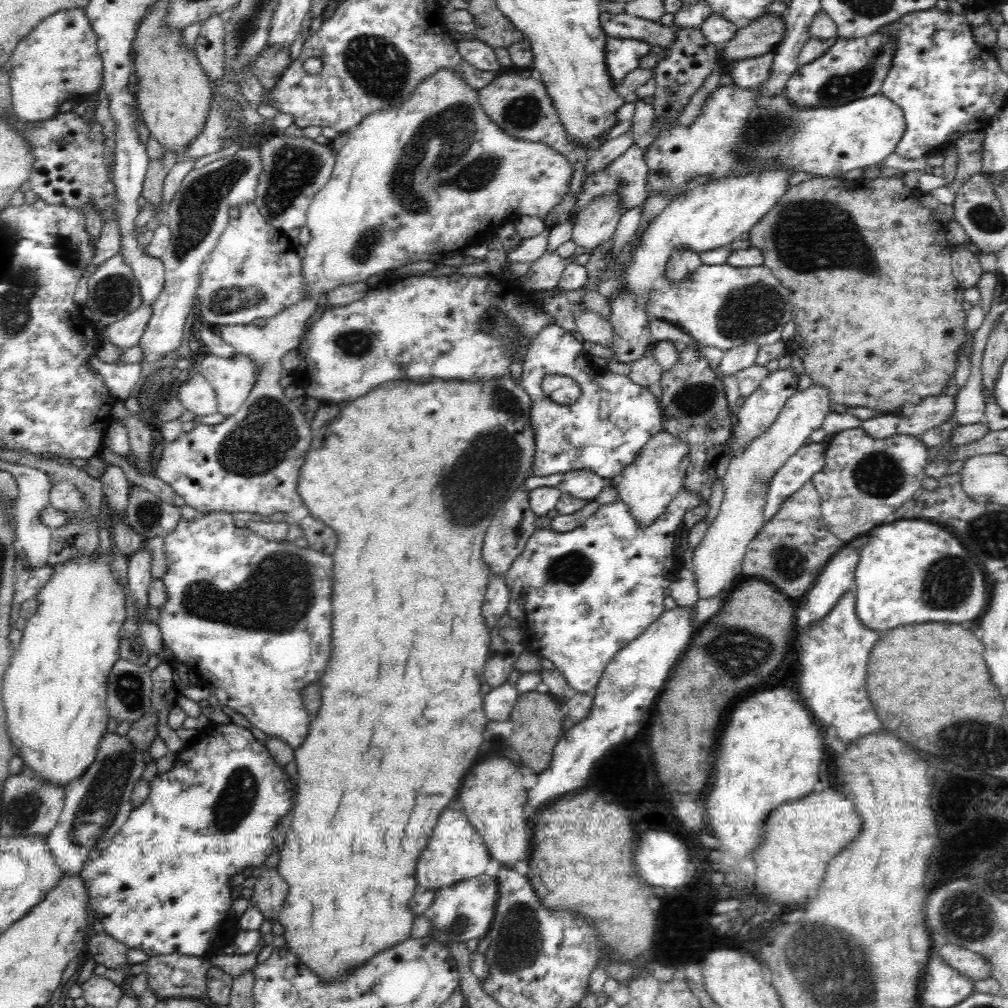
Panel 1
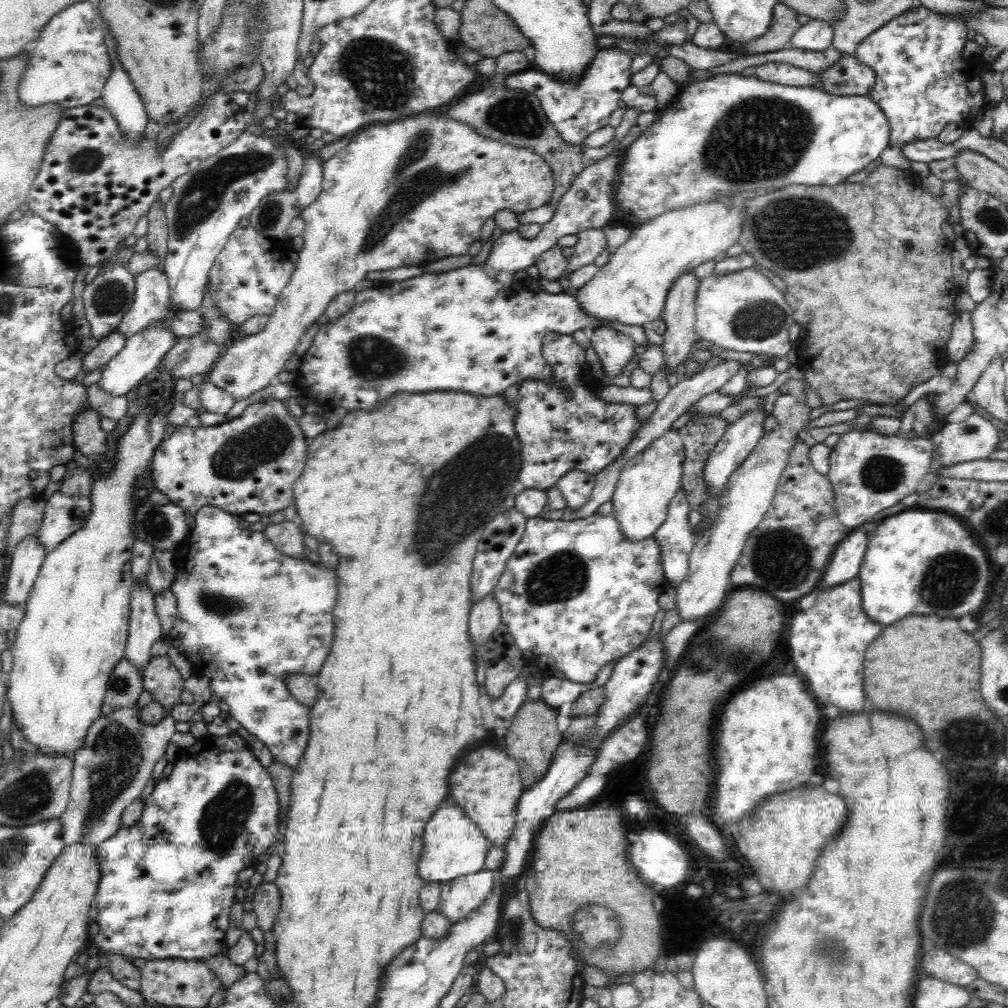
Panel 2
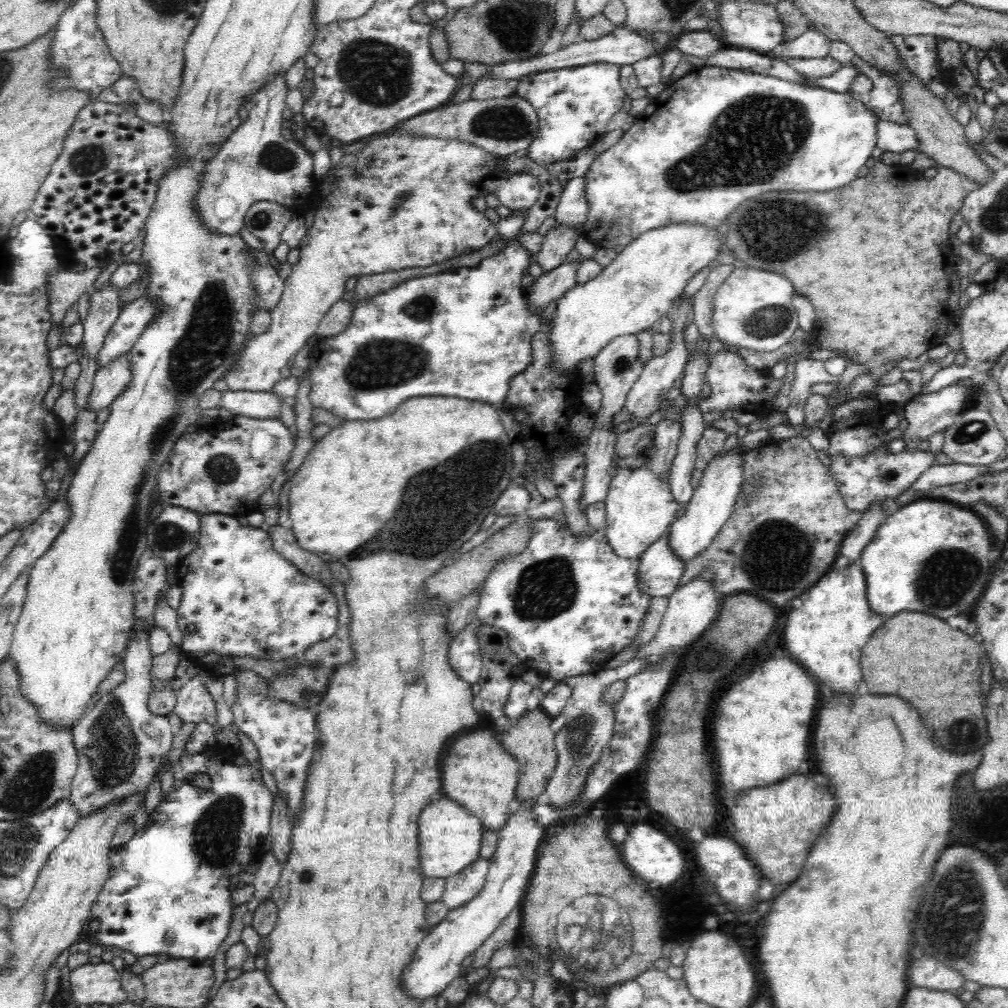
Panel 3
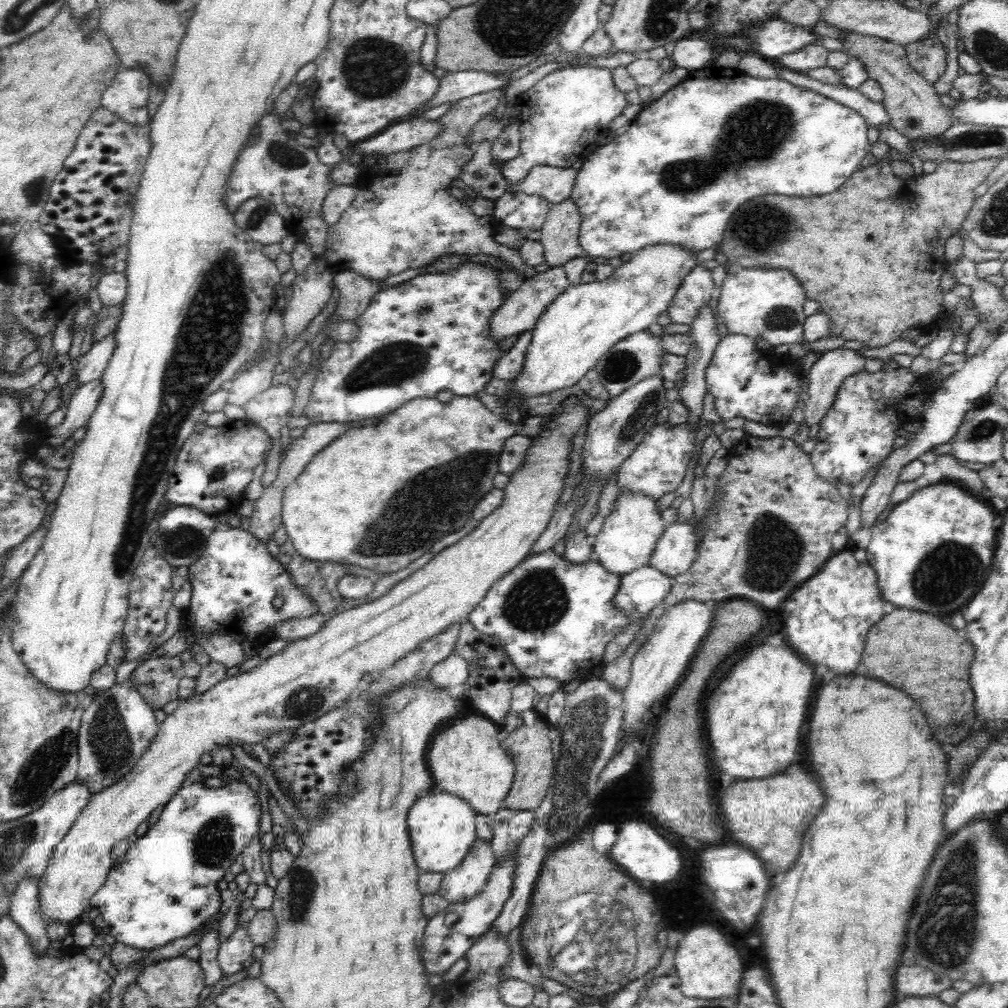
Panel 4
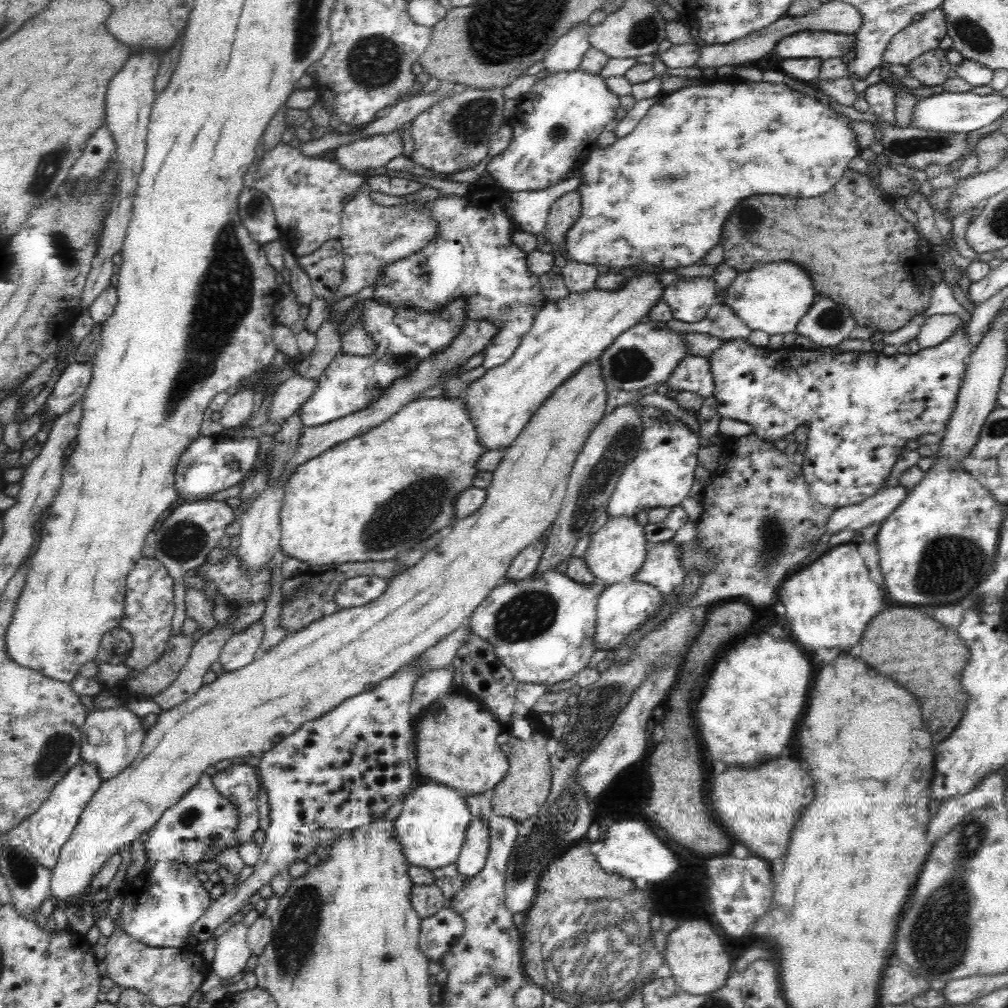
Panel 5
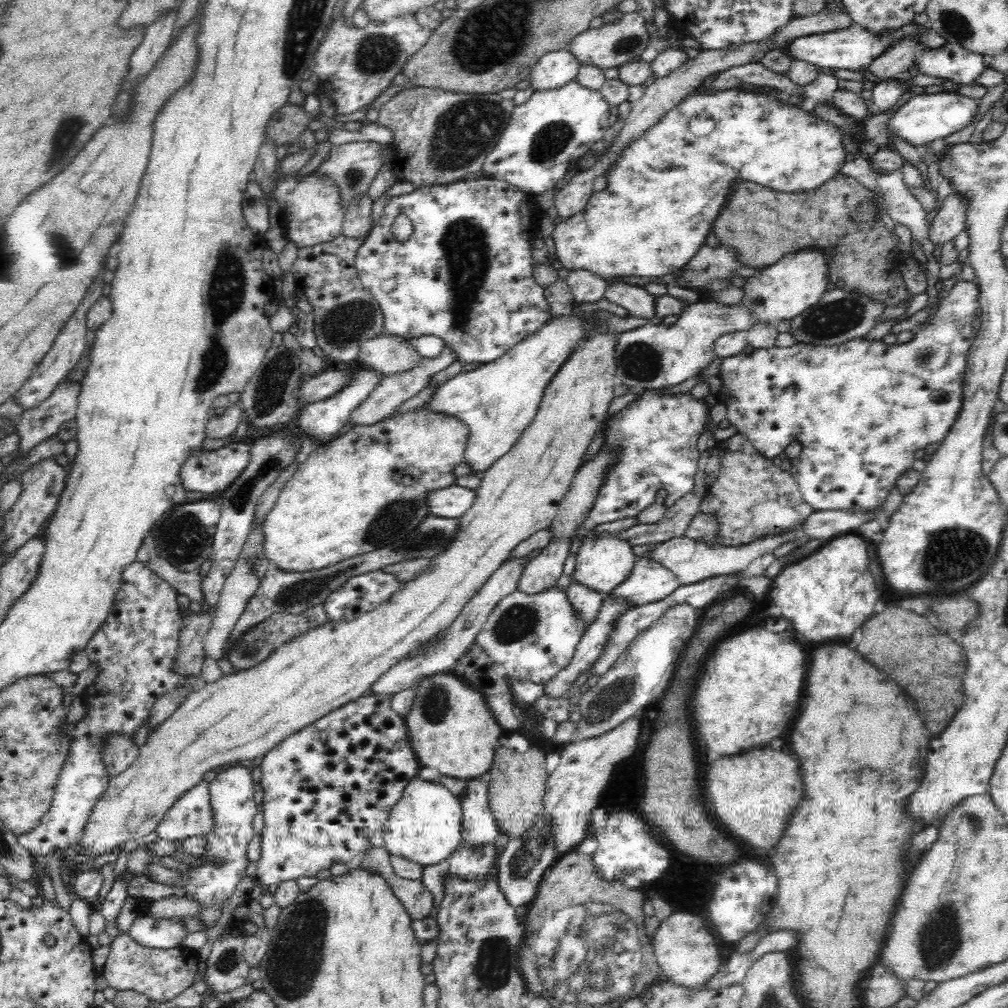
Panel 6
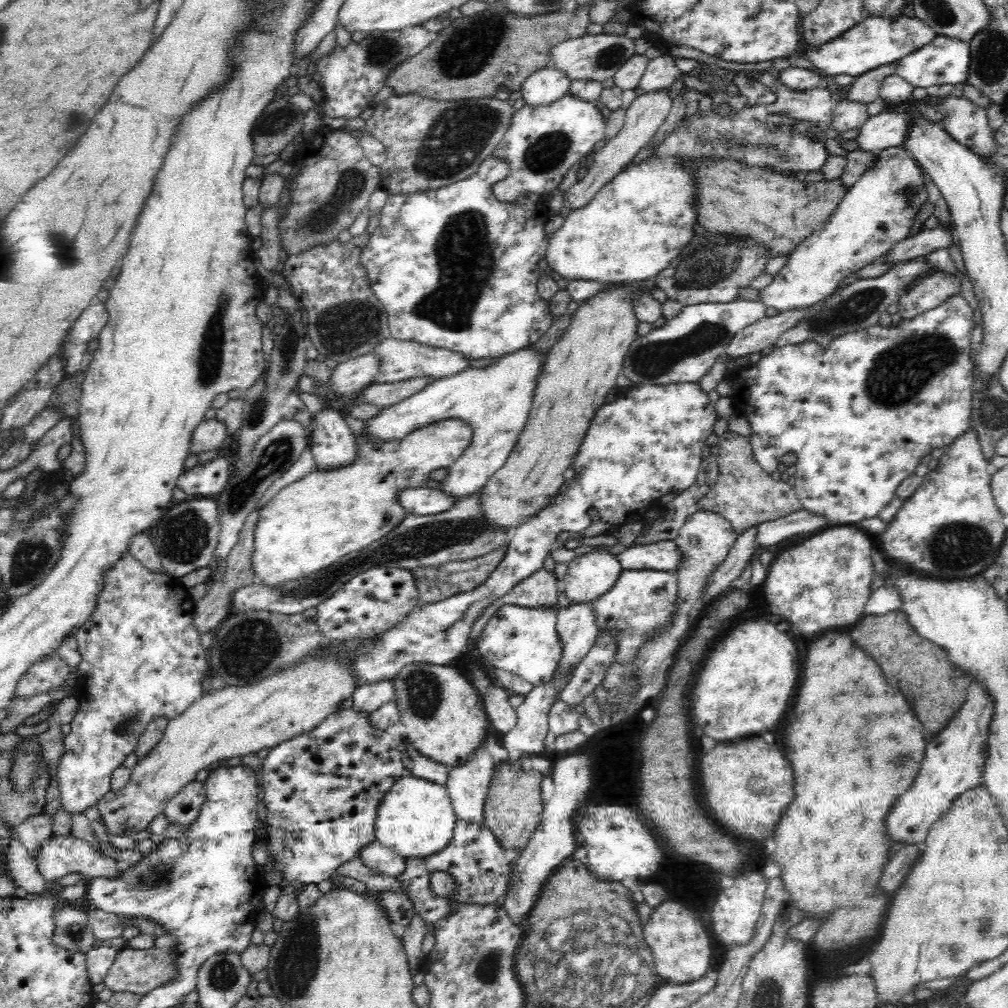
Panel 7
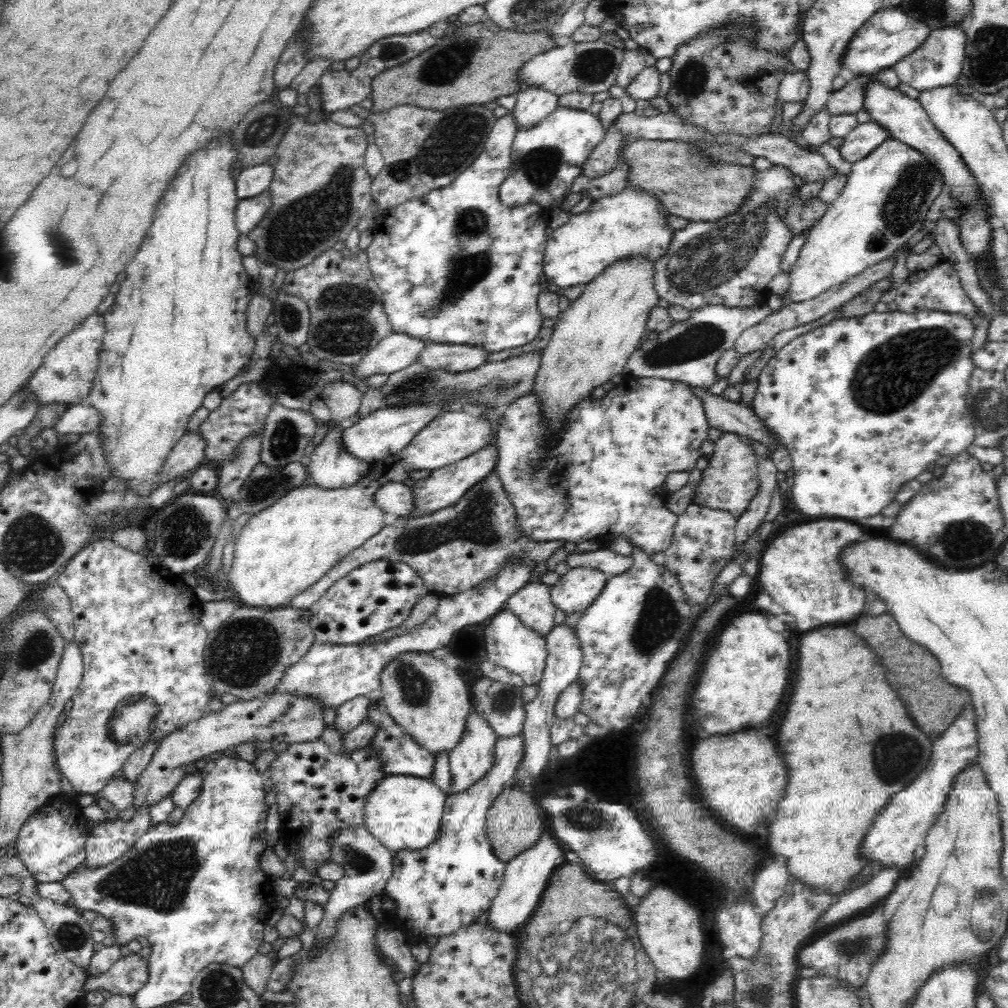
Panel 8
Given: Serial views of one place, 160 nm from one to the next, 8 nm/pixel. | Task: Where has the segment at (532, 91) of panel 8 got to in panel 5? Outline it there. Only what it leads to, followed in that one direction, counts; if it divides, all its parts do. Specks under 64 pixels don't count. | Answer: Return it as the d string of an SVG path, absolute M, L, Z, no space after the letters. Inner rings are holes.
M587 23L572 27L546 51L541 61L546 76L556 76L562 72L568 74L578 70L584 54L589 49L588 28Z

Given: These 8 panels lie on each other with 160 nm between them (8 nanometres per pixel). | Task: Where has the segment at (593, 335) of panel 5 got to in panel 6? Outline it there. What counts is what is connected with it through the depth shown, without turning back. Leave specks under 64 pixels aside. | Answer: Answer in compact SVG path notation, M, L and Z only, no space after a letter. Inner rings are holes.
M573 313L552 317L537 333L526 337L496 360L452 376L416 408L448 415L467 424L469 438L462 461L470 468L470 474L485 473L512 450L535 418L546 384L558 372L558 366L562 366L586 334L598 330L594 322L582 323Z

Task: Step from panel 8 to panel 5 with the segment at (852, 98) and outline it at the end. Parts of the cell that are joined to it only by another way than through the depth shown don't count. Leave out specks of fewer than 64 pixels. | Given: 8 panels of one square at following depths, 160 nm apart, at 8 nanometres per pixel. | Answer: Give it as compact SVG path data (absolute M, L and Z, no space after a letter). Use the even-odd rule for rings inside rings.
M939 7L895 34L882 54L882 62L906 67L912 59L926 51L943 47L946 43L946 24Z

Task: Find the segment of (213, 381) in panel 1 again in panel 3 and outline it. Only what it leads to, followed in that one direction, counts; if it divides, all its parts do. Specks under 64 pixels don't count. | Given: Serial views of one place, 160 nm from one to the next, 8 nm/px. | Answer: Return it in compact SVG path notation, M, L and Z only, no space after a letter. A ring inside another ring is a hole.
M398 131L388 136L380 136L373 141L369 141L369 147L356 154L348 154L342 157L342 164L335 170L337 174L336 188L327 196L328 208L324 210L316 210L315 221L309 228L307 235L303 237L303 242L298 247L299 261L293 266L293 269L285 281L284 290L277 305L271 309L272 322L270 328L261 335L255 335L248 340L245 348L242 349L240 356L234 368L223 378L232 392L248 391L248 392L268 392L273 390L273 386L282 379L280 370L288 364L288 360L296 355L300 348L305 347L308 339L315 335L320 320L330 310L331 306L340 301L340 296L344 292L344 283L352 276L360 276L362 274L382 274L383 272L398 272L407 268L426 268L433 264L440 264L448 259L460 256L464 250L480 250L488 246L492 242L492 237L496 232L496 225L488 218L482 216L481 212L475 209L470 200L476 196L485 196L486 194L495 194L500 202L507 206L510 210L520 210L520 208L529 209L539 197L541 193L541 182L534 175L518 173L513 178L508 175L506 170L502 170L502 159L498 155L490 154L486 150L469 142L462 142L454 139L437 139L437 138L414 138L410 135L398 135Z

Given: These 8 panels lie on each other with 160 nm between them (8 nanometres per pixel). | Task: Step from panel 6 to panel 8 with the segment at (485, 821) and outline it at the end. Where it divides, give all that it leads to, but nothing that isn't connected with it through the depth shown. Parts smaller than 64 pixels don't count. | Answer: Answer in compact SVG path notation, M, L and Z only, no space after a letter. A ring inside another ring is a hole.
M473 707L466 716L464 732L458 744L449 751L452 793L468 788L492 766L497 739L492 727L485 722L480 711Z

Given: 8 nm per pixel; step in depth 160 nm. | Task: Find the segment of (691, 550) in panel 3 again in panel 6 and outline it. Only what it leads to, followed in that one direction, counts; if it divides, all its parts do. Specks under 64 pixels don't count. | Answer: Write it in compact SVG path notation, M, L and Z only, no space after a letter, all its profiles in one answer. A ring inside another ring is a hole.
M636 557L628 578L605 597L622 599L630 609L661 601L680 585L676 576L662 565Z

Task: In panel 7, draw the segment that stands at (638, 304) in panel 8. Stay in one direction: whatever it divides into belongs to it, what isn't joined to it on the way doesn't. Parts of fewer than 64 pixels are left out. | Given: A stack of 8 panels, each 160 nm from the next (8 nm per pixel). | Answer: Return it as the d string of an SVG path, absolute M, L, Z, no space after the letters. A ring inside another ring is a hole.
M606 283L606 288L580 303L570 316L569 325L558 341L544 355L542 366L536 374L532 406L523 432L504 466L493 474L493 478L486 482L484 488L479 490L485 519L491 526L504 530L518 526L522 518L546 506L546 502L550 502L554 494L561 490L565 482L562 472L574 464L575 455L578 454L578 448L586 435L594 410L598 410L603 404L603 398L608 390L616 387L616 377L621 374L626 353L638 337L637 328L640 322L635 314L633 302L641 294L650 293L644 285L632 283Z

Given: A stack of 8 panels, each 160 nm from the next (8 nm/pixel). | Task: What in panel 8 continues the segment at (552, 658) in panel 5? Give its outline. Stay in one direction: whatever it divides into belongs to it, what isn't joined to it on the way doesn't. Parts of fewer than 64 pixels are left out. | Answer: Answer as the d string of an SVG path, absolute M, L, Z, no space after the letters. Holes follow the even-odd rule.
M502 610L492 617L482 634L490 661L521 676L525 686L540 682L546 658L546 643L540 633L524 626L512 611Z

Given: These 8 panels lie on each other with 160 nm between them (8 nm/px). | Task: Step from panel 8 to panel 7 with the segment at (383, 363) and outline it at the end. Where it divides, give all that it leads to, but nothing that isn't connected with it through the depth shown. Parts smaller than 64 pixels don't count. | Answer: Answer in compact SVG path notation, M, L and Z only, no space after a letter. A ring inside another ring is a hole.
M375 351L338 363L330 379L331 394L352 394L374 382L381 365Z

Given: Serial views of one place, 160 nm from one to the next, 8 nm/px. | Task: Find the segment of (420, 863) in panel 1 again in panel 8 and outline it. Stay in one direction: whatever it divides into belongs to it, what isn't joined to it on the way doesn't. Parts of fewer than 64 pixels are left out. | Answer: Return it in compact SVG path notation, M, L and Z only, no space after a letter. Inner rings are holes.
M385 775L366 794L366 804L362 806L362 824L374 838L382 841L391 853L402 849L423 850L438 836L438 826L446 799L446 795L430 778Z

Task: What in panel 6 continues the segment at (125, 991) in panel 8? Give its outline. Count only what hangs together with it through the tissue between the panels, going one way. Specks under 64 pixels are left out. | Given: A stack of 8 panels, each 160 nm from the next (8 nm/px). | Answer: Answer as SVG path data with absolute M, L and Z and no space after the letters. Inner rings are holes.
M119 934L111 944L112 951L102 975L117 991L134 990L155 1002L168 1002L182 994L196 978L198 953L195 950L181 945L167 950L145 948L124 934Z

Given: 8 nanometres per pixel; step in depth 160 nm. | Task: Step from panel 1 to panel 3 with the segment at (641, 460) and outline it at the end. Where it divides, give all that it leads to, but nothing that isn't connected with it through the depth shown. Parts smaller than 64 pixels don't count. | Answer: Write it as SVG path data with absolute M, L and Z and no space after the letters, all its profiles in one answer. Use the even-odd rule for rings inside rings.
M662 420L657 424L653 441L656 442L652 456L642 468L616 470L603 500L606 512L604 537L614 555L625 560L636 560L653 545L674 522L674 513L687 506L678 502L669 488L668 472L676 455L681 436L681 421Z

